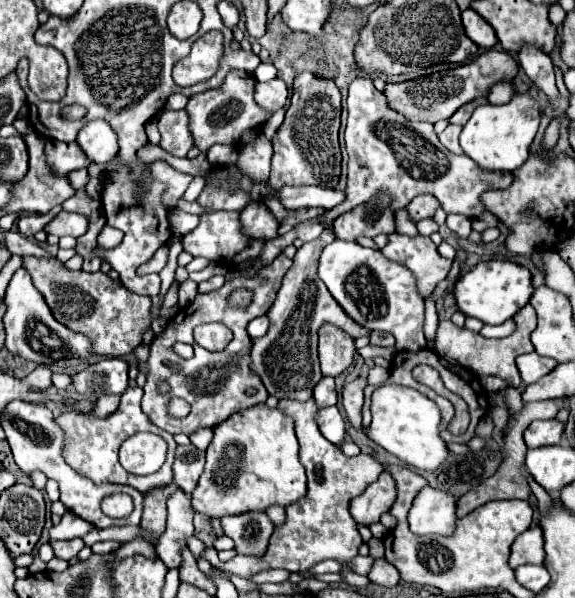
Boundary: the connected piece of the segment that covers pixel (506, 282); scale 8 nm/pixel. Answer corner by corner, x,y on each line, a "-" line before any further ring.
488,260
478,262
470,272
466,272
454,288
456,306
466,316
474,316
484,324
502,324
512,318
524,304
528,304
532,296
532,280
530,272
524,266
518,266
508,260

